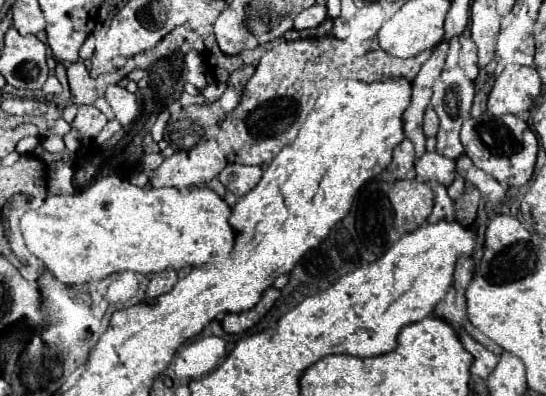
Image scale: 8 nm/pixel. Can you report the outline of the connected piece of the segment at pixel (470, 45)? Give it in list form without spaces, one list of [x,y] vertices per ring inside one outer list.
[[[460,36],[460,60],[462,60],[462,66],[464,66],[464,72],[470,80],[476,80],[478,78],[478,72],[480,72],[480,66],[478,66],[478,54],[476,54],[476,44],[472,42],[470,36]]]

